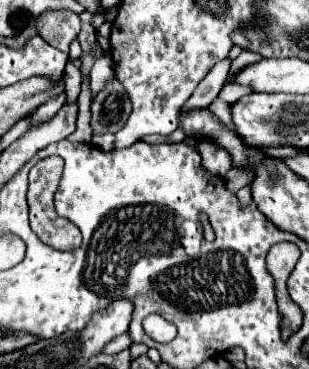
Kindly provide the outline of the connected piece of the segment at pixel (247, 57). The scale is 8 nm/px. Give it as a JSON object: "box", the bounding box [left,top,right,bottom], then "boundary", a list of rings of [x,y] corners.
{"box":[226,51,262,83],"boundary":[[[242,51],[232,63],[230,63],[230,75],[226,79],[226,83],[234,83],[234,71],[242,71],[242,67],[248,67],[250,63],[258,63],[262,57],[258,57],[258,53],[252,51]]]}

